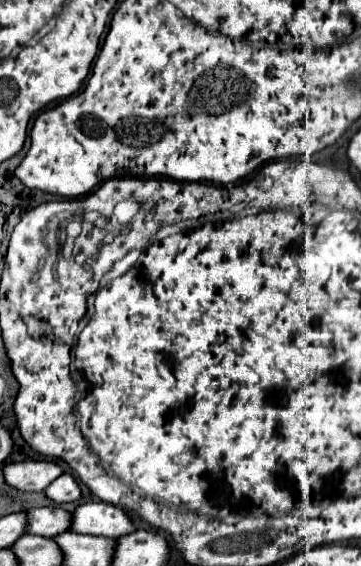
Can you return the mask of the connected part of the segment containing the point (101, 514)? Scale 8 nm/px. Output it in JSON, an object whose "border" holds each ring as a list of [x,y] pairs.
{"border":[[[85,503],[73,511],[73,525],[71,531],[75,533],[89,533],[89,535],[103,535],[103,537],[123,537],[129,531],[135,531],[133,519],[115,505],[109,503]]]}

